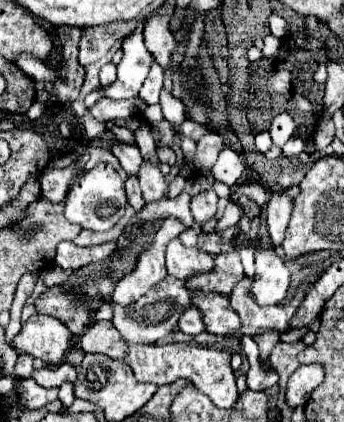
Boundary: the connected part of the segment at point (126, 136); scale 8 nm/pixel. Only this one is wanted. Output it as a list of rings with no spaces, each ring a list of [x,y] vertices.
[[[110,122],[110,126],[108,126],[108,128],[116,134],[116,138],[120,138],[120,142],[126,142],[126,144],[136,144],[134,134],[132,134],[128,128],[120,128],[120,126],[112,124],[112,122]]]

